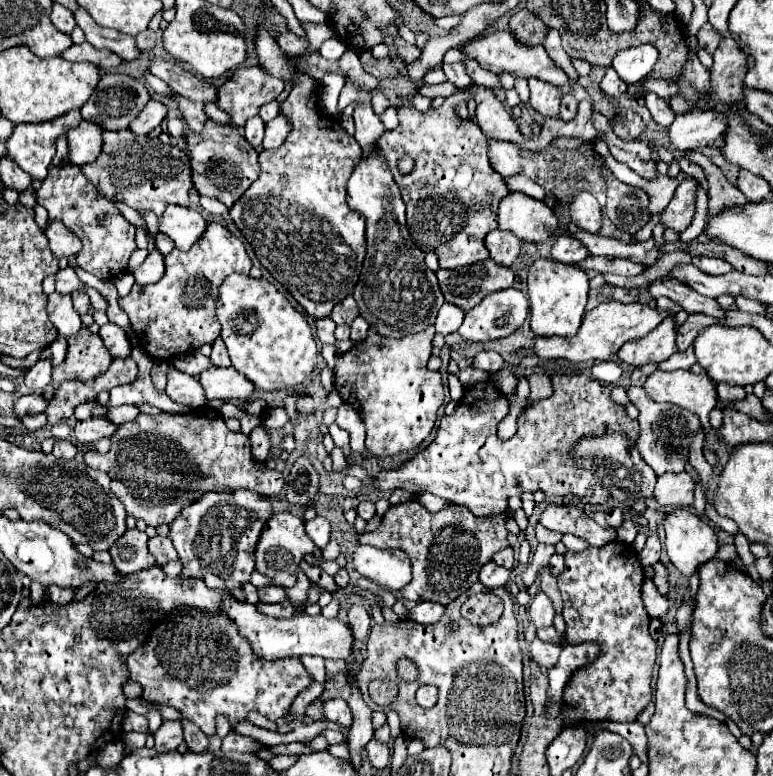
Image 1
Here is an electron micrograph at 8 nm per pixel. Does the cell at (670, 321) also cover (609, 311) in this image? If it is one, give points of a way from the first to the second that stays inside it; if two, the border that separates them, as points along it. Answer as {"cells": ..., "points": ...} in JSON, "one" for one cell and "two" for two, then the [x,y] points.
{"cells":"two","points":[[616,358],[620,348],[626,342],[645,336],[648,332],[654,330],[668,315]]}

